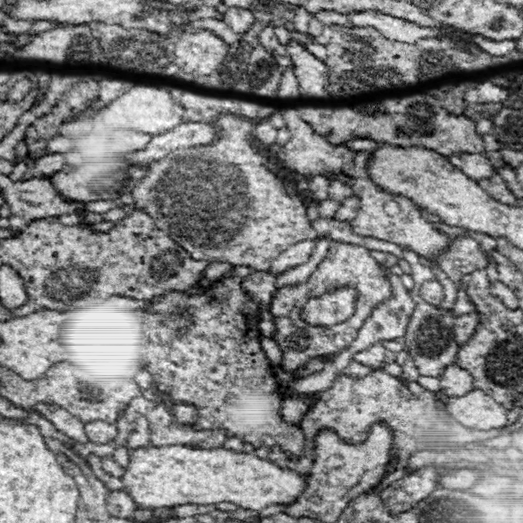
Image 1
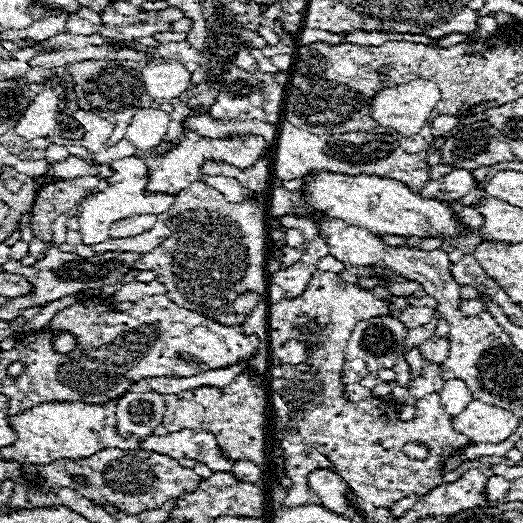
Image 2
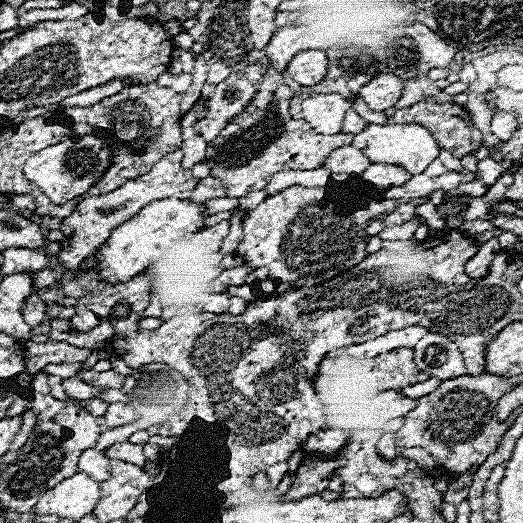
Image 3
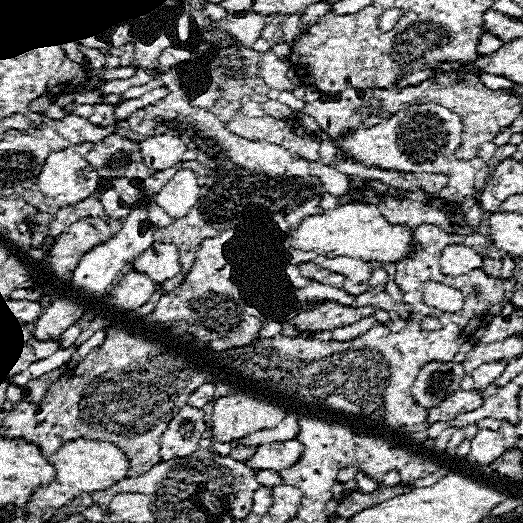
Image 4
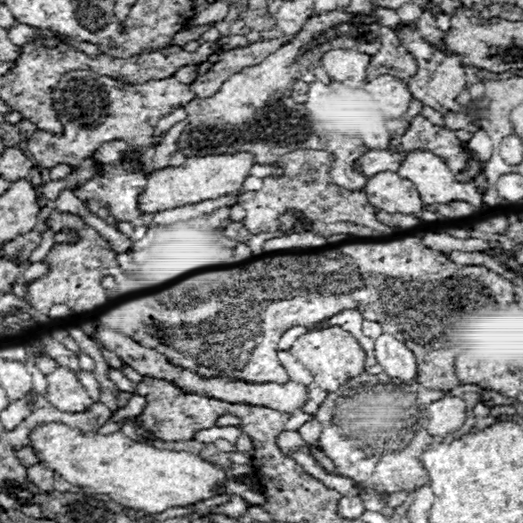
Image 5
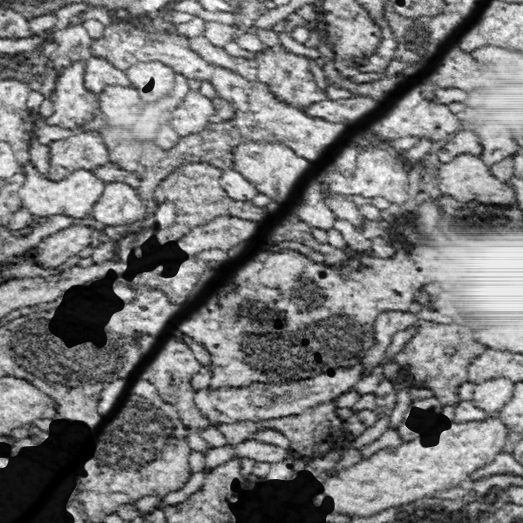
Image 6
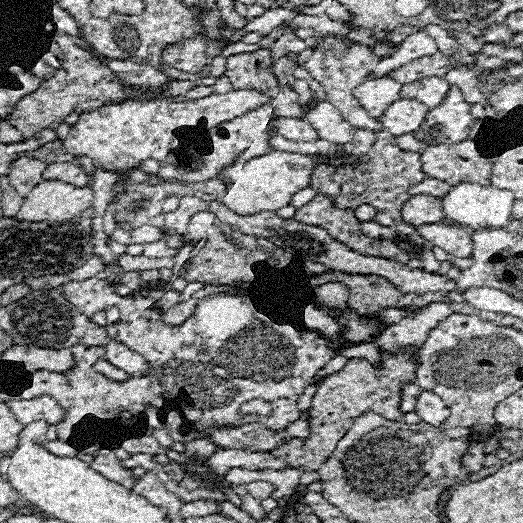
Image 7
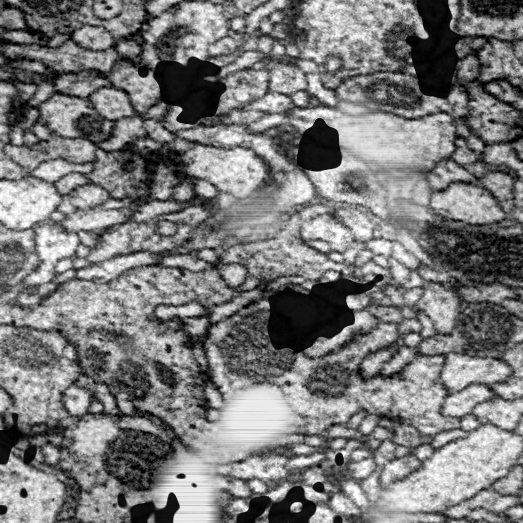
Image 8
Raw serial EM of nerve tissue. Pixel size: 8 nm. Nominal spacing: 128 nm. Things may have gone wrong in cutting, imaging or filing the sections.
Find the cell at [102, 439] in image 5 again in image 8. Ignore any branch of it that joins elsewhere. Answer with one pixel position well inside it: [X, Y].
[465, 466]

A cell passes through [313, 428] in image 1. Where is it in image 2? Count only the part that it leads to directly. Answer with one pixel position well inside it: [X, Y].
[303, 403]

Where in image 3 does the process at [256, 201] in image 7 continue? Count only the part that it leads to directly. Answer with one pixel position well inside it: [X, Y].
[153, 235]

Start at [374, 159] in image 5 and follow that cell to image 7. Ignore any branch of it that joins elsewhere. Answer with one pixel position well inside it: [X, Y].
[439, 189]

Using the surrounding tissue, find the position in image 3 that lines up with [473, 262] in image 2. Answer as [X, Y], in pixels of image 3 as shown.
[34, 343]

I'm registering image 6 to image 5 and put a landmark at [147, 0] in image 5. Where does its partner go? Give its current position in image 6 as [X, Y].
[364, 13]

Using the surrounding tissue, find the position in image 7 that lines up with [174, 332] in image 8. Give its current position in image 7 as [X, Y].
[342, 341]

